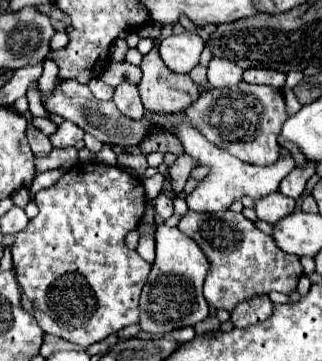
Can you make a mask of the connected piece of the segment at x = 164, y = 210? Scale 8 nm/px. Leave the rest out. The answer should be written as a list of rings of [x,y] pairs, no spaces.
[[[162,193],[154,199],[154,209],[156,209],[158,217],[162,217],[162,219],[172,217],[172,213],[174,213],[174,209],[172,209],[172,201],[170,201],[166,195],[162,195]]]

